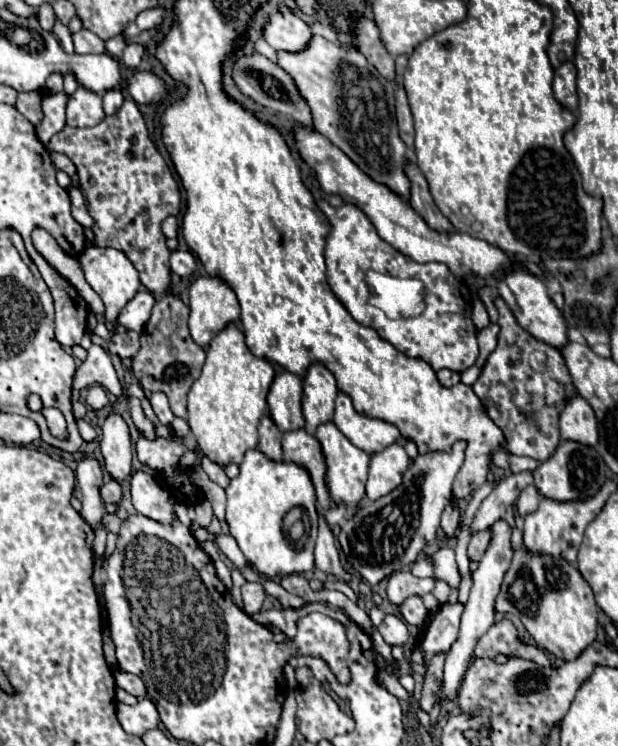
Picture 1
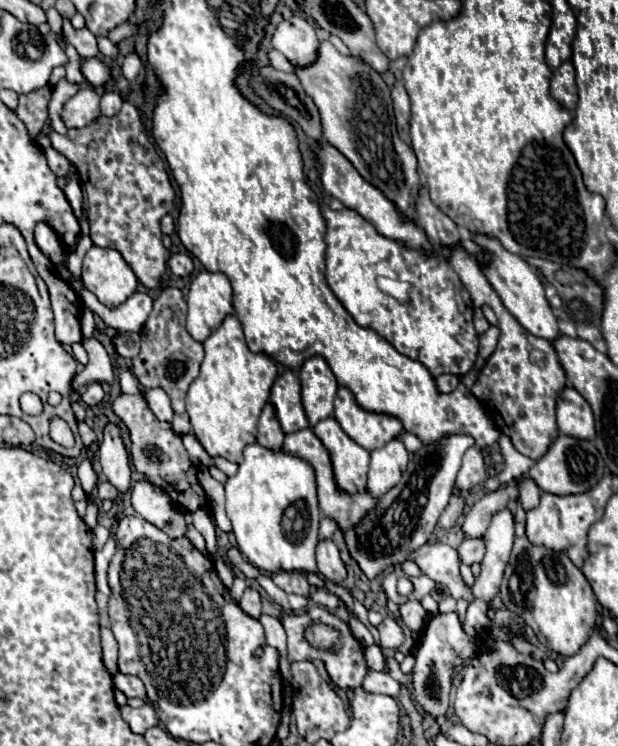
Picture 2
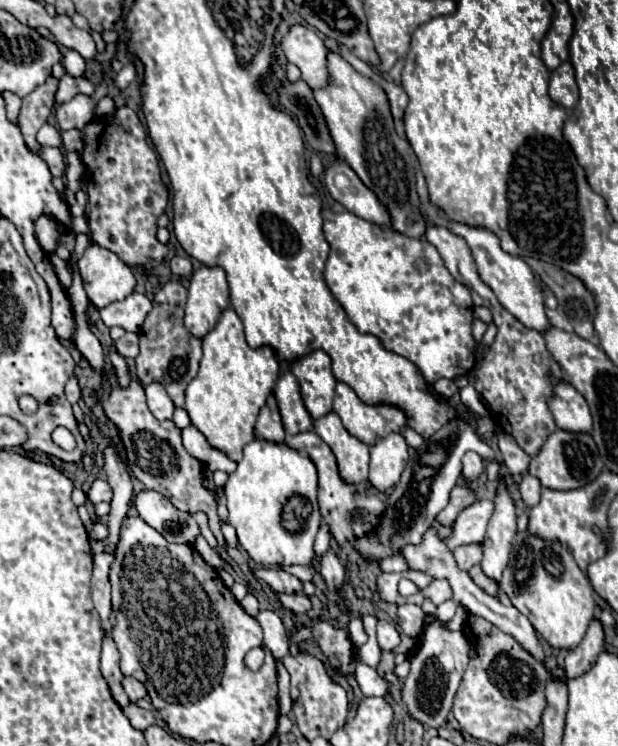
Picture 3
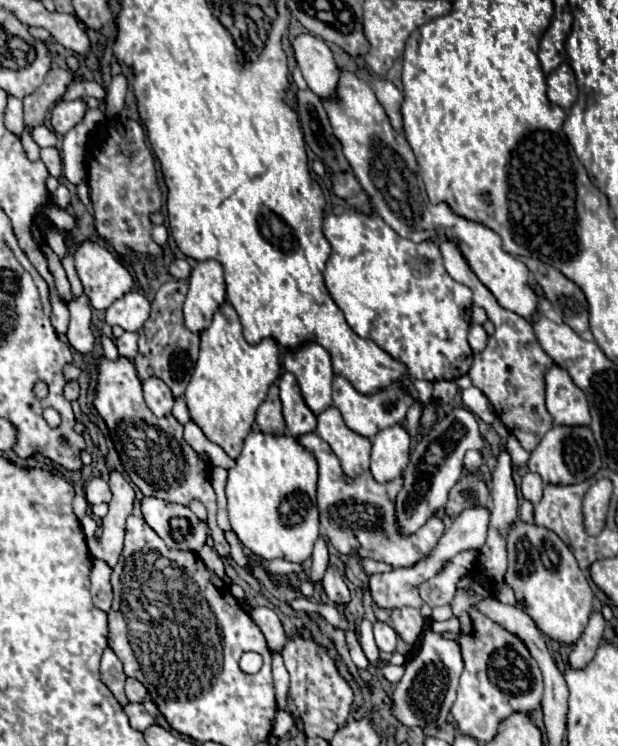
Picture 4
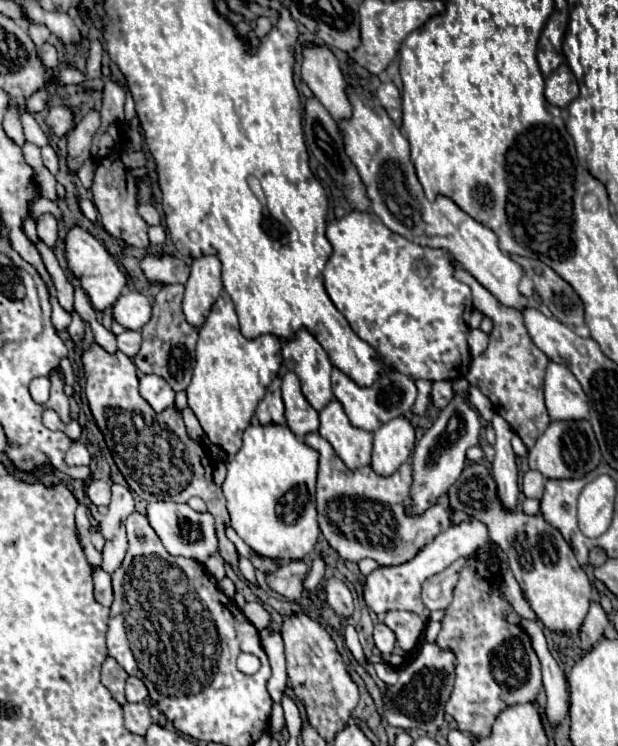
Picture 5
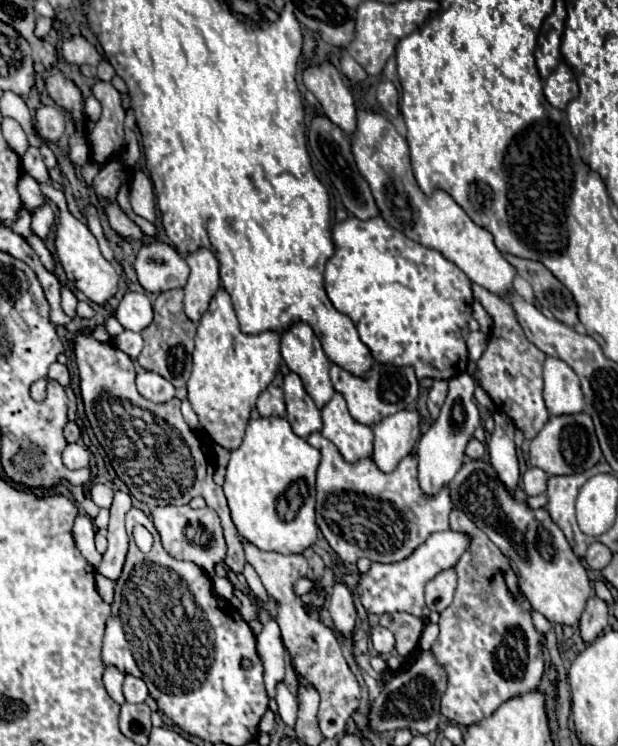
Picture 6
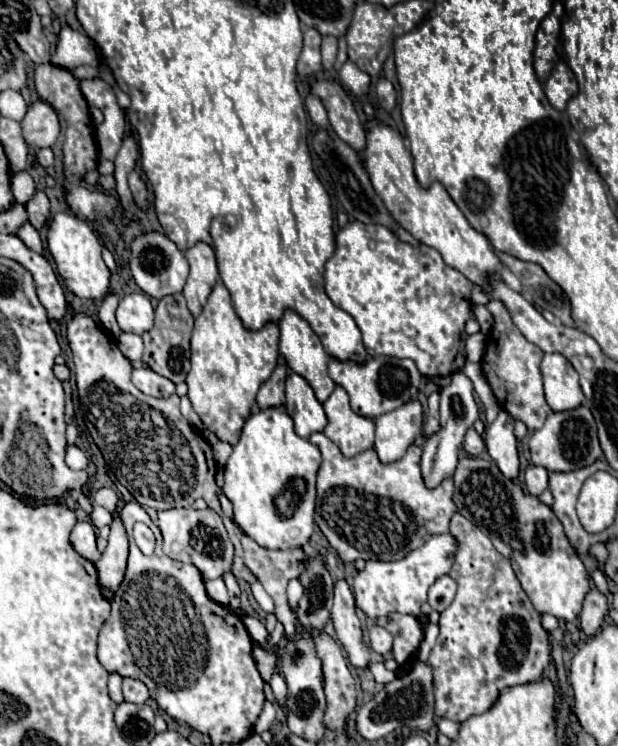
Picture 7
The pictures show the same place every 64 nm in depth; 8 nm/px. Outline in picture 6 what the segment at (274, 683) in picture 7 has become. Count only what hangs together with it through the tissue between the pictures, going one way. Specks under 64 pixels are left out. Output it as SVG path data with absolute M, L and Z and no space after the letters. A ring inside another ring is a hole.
M284 682L276 684L276 704L278 704L278 714L286 724L294 724L294 714L296 714L296 698L292 692L286 688Z

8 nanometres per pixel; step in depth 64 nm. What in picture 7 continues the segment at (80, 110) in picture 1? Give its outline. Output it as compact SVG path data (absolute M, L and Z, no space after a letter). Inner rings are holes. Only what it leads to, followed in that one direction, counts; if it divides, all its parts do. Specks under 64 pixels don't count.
M32 102L26 110L24 120L20 120L20 126L26 144L34 150L52 146L60 134L58 116L46 102Z

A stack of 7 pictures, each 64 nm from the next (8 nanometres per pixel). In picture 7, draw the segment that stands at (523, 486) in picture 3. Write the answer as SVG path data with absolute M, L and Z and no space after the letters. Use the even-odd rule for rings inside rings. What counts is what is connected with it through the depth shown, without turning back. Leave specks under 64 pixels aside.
M530 464L526 468L526 488L530 494L540 496L548 488L548 470Z

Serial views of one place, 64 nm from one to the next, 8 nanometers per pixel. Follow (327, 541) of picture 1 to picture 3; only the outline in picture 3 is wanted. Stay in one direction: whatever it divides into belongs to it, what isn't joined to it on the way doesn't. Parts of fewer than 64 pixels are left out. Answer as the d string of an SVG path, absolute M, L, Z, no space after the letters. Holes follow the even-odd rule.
M328 550L320 560L320 574L330 594L338 594L344 586L344 568L334 550Z

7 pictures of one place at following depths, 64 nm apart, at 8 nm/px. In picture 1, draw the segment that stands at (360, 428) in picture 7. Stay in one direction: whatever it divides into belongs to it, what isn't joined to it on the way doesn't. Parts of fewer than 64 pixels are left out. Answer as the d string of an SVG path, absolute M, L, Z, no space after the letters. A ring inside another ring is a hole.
M324 422L320 424L320 428L316 430L316 438L322 444L322 452L326 456L326 466L328 466L328 488L330 488L330 496L334 502L344 502L342 506L336 506L332 510L326 512L326 522L330 528L338 526L338 522L346 516L346 508L348 506L356 506L362 498L364 498L364 484L366 484L366 474L368 474L368 462L370 456L356 448L338 428L334 422Z

